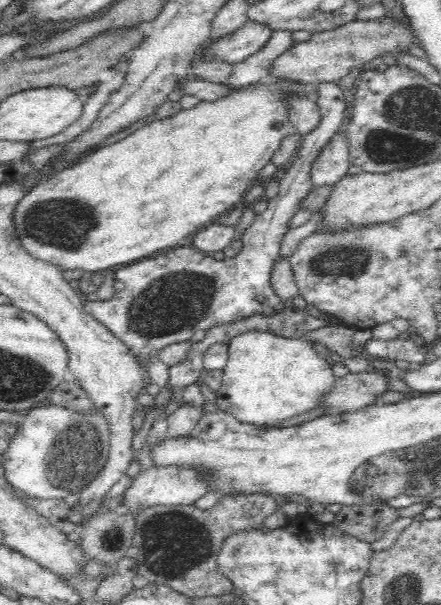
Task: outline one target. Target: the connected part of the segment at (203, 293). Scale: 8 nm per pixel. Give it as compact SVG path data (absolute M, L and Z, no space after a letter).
M338 81L318 82L315 86L319 95L316 104L320 108L322 122L316 130L302 138L295 157L280 170L279 194L268 200L267 208L256 214L254 222L243 231L242 248L239 253L232 258L215 260L211 254L193 246L166 249L161 255L139 259L130 263L129 266L125 265L125 268L117 270L117 276L114 278L124 282L125 288L115 291L109 300L97 299L85 302L84 310L95 319L99 319L103 325L107 326L107 329L121 338L143 363L149 364L151 358L156 356L156 352L167 344L189 341L197 330L207 331L211 327L256 314L273 314L285 307L281 302L282 298L275 293L275 289L271 285L272 270L279 256L281 242L291 228L291 218L304 208L306 199L312 194L311 190L315 188L313 175L311 175L313 167L311 166L321 156L321 150L340 130L347 108L346 96Z

